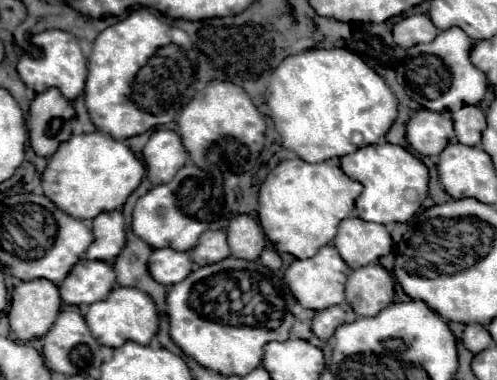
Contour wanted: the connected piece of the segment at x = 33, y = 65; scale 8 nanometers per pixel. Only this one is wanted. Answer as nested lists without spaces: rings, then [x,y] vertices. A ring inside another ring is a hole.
[[[45,30],[31,38],[29,48],[17,64],[17,72],[27,88],[43,92],[47,88],[59,88],[67,100],[75,100],[83,94],[83,82],[87,78],[87,58],[79,48],[79,40],[63,30]],[[35,38],[35,42],[33,42]]]

